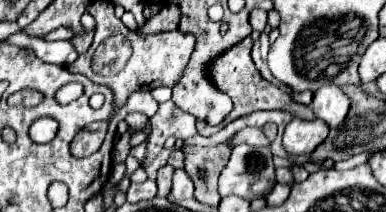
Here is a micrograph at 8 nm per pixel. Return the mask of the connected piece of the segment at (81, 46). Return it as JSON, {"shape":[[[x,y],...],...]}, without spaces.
{"shape":[[[87,32],[85,36],[73,36],[69,42],[75,46],[75,50],[79,54],[83,54],[91,46],[91,40],[93,40],[93,32]]]}

